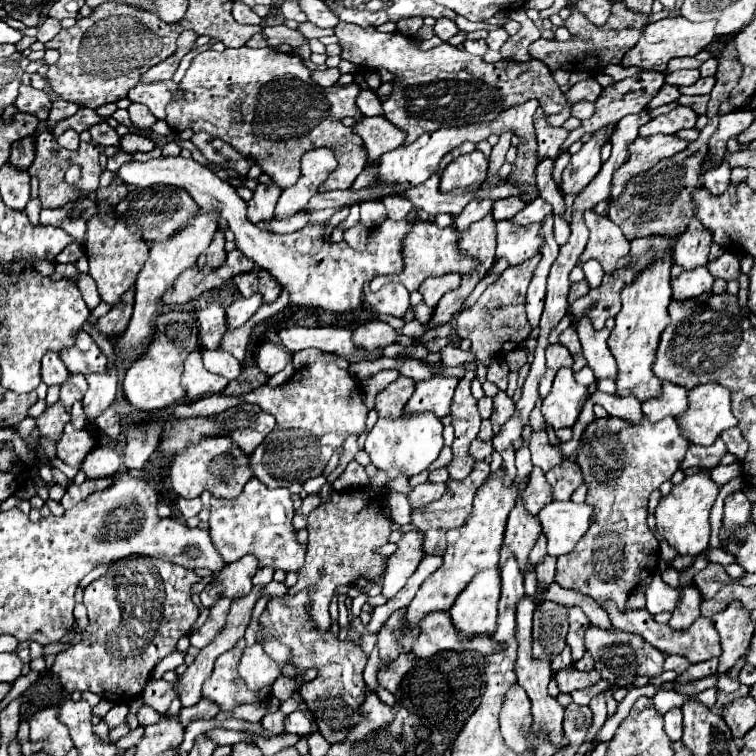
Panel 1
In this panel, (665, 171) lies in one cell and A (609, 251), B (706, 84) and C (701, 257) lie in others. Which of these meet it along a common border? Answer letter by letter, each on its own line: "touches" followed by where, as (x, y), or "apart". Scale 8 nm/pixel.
A: touches (621, 229)
B: touches (714, 84)
C: touches (685, 230)

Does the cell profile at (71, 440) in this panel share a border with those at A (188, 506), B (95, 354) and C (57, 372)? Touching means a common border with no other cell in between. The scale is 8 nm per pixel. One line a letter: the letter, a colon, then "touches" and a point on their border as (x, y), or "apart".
A: apart
B: apart
C: apart

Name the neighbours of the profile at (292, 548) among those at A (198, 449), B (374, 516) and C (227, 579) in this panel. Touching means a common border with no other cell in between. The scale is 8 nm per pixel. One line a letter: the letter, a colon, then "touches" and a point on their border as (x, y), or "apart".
A: touches (237, 495)
B: touches (304, 558)
C: touches (244, 556)

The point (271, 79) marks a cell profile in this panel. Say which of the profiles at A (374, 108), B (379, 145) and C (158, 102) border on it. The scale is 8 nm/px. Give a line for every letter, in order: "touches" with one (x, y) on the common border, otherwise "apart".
A: touches (357, 105)
B: touches (363, 144)
C: touches (174, 101)

